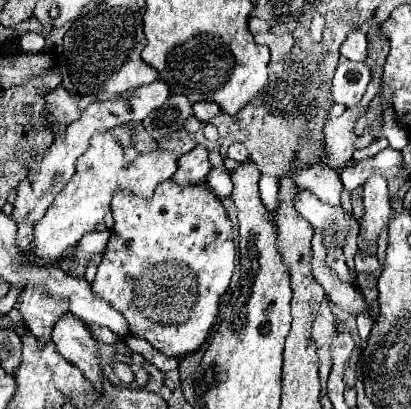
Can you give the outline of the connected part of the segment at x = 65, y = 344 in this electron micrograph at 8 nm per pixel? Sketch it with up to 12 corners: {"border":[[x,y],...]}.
{"border":[[67,312],[51,340],[61,356],[81,368],[95,388],[107,374],[97,364],[95,340]]}

